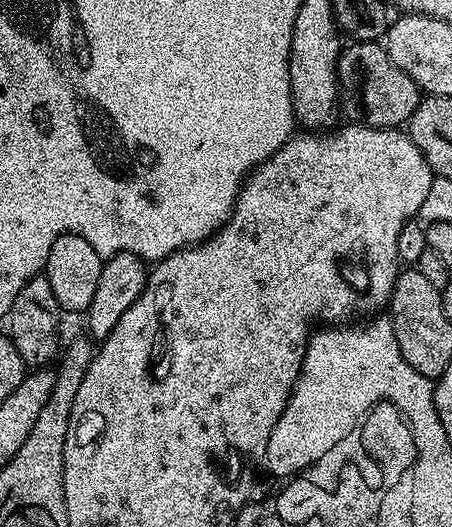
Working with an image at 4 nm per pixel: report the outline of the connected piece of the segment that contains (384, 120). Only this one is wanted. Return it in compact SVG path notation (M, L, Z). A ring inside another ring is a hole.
M351 42L339 53L337 87L344 105L359 108L363 104L362 123L371 128L399 128L410 120L421 99L421 89L389 58L379 42Z

